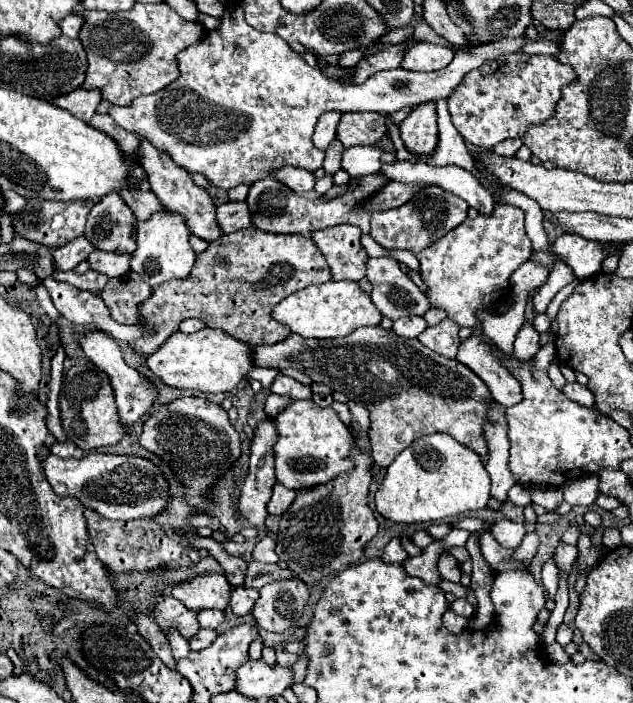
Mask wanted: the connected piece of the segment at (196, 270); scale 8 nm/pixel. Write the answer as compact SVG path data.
M253 227L249 231L223 235L197 255L189 277L155 287L151 297L139 305L139 323L153 329L153 333L131 341L129 349L139 355L151 355L169 335L177 333L179 323L189 317L201 319L207 327L221 329L247 345L273 345L285 339L289 329L275 319L269 319L269 311L285 299L285 295L325 281L329 281L325 259L321 259L317 247L301 235L265 233Z

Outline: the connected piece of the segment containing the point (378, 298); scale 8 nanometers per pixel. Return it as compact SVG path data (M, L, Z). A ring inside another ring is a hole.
M393 257L369 259L367 279L373 285L373 305L393 321L405 315L425 315L431 307L423 291L403 273L401 263Z

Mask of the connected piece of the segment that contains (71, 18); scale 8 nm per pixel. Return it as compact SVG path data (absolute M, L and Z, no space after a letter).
M67 15L65 19L61 19L59 29L61 29L61 33L67 35L67 37L77 37L81 25L83 25L83 17L81 17L81 15Z

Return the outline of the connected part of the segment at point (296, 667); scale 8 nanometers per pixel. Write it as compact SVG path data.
M302 654L299 656L299 660L291 666L293 670L293 680L290 687L296 683L300 683L303 681L307 672L308 660L309 658L307 657L307 655Z

